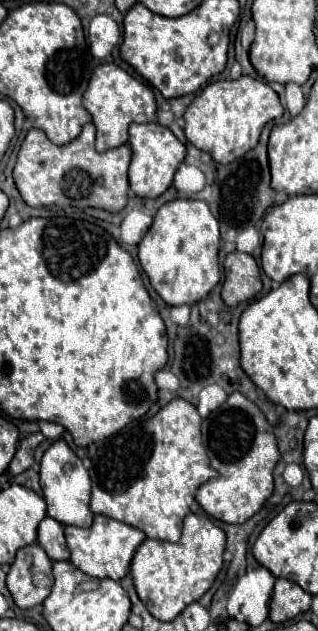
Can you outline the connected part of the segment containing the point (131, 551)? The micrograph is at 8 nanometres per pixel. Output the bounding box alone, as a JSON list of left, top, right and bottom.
[65,515,145,581]

